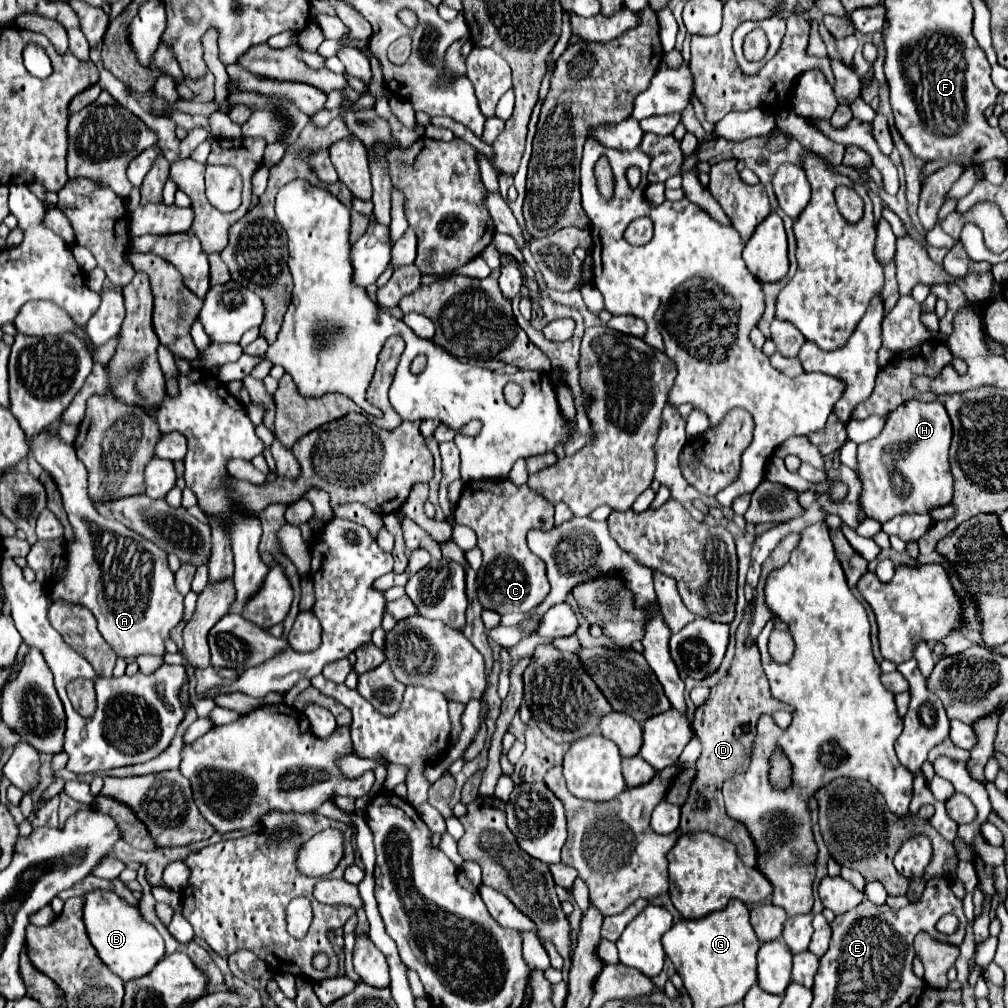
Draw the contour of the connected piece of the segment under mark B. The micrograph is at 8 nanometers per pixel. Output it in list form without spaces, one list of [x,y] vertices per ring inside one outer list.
[[[94,890],[84,896],[84,924],[90,936],[92,946],[96,948],[98,956],[106,962],[106,966],[118,974],[124,982],[142,978],[154,970],[154,966],[164,958],[164,940],[158,930],[148,924],[140,910],[112,890]]]

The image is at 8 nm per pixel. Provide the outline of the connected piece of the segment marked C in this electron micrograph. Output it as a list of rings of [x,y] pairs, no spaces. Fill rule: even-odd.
[[[472,480],[462,488],[462,496],[456,506],[456,522],[472,528],[478,536],[478,548],[484,554],[482,568],[478,570],[478,600],[484,608],[498,614],[508,612],[530,612],[544,602],[550,592],[546,580],[546,566],[538,560],[526,546],[526,534],[530,528],[552,528],[554,526],[554,506],[528,488],[528,484],[516,486],[510,480]]]

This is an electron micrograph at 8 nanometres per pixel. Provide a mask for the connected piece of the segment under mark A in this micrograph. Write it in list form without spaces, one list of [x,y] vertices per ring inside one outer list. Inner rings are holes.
[[[46,428],[32,436],[30,450],[36,462],[56,482],[68,520],[76,534],[76,542],[68,544],[66,550],[66,576],[62,582],[52,584],[50,600],[62,598],[86,606],[96,616],[98,630],[104,640],[122,658],[138,658],[142,654],[164,656],[164,642],[170,630],[182,622],[184,614],[184,596],[176,590],[174,574],[166,562],[166,552],[124,524],[106,520],[96,512],[92,500],[88,498],[86,468],[78,460],[74,446],[64,444],[60,436]],[[110,542],[114,542],[114,554],[108,552]],[[110,558],[114,562],[114,572]]]

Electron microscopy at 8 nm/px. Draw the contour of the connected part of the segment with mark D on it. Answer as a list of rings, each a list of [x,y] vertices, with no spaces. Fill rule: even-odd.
[[[788,534],[776,550],[768,556],[768,560],[762,564],[762,574],[760,582],[756,586],[756,602],[750,604],[744,610],[744,618],[736,630],[736,654],[732,660],[732,666],[728,670],[728,678],[720,680],[716,686],[710,688],[710,696],[704,700],[702,706],[696,708],[694,720],[692,720],[692,730],[696,738],[702,742],[702,754],[696,762],[696,778],[692,782],[690,794],[686,804],[682,806],[682,822],[680,830],[682,834],[690,832],[710,832],[716,834],[736,846],[736,852],[740,860],[746,866],[754,866],[756,852],[754,852],[754,842],[750,834],[746,832],[744,824],[738,824],[736,820],[730,820],[724,810],[724,800],[722,800],[722,784],[730,776],[742,772],[748,764],[750,758],[750,748],[752,740],[756,734],[756,722],[762,714],[772,714],[774,712],[774,696],[770,694],[770,686],[766,680],[766,674],[760,664],[760,652],[756,646],[756,638],[762,632],[764,624],[768,622],[768,610],[764,604],[764,580],[766,576],[776,568],[784,566],[790,560],[792,550],[798,546],[800,536],[798,534]],[[746,638],[752,638],[752,644],[746,644]]]

